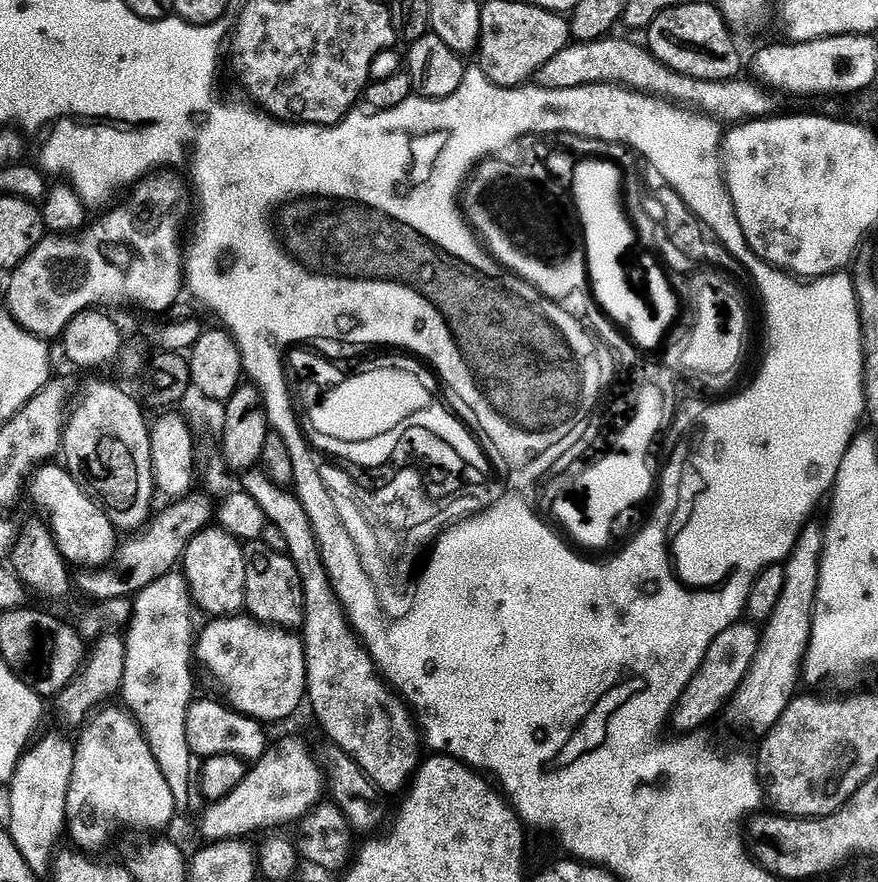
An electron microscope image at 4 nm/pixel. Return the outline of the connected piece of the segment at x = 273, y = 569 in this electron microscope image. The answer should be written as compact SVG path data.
M252 542L244 549L246 558L246 605L247 615L273 628L300 630L304 627L304 591L302 578L287 554L270 550L262 542Z

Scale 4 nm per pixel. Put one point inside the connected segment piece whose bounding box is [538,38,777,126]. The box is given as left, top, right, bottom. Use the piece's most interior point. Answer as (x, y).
(623, 63)

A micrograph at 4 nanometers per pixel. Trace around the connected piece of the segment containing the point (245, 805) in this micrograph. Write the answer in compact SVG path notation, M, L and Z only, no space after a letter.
M284 740L280 745L269 747L262 759L255 761L245 771L244 780L233 790L226 794L226 798L213 800L207 805L208 809L200 816L200 832L208 842L218 840L244 840L251 832L263 833L265 830L280 830L283 824L295 825L301 821L311 809L321 803L321 794L325 791L325 777L322 775L321 767L311 754L303 748L296 740Z

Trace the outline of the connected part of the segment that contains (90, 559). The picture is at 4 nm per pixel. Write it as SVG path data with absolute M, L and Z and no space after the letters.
M56 462L41 464L30 477L32 500L48 515L47 527L64 559L74 566L99 568L107 564L116 553L118 529L108 517L107 511L89 495L86 488L84 493L83 487L85 485L67 467L60 465L59 468Z

